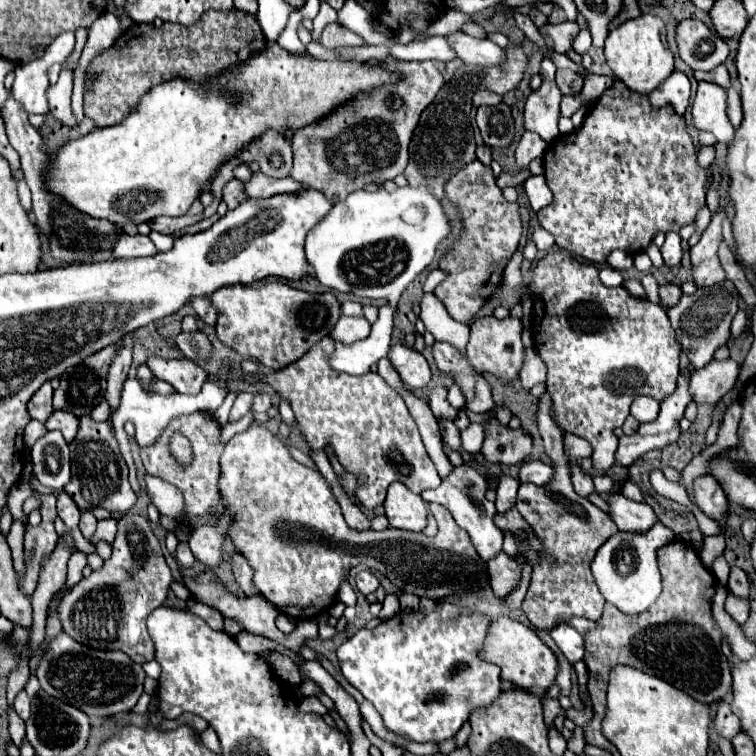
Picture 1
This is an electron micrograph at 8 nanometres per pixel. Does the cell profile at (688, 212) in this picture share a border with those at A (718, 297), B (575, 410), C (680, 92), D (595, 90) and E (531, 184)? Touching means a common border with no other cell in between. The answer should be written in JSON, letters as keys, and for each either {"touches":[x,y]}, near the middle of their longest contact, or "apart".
{"A":"apart","B":{"touches":[577,256]},"C":{"touches":[665,106]},"D":{"touches":[602,92]},"E":{"touches":[551,192]}}

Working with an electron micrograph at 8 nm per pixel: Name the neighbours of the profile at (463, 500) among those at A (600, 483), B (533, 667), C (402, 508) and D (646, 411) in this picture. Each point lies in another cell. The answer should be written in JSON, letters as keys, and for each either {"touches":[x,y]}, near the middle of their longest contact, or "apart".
{"A":"apart","B":"apart","C":{"touches":[423,498]},"D":"apart"}

